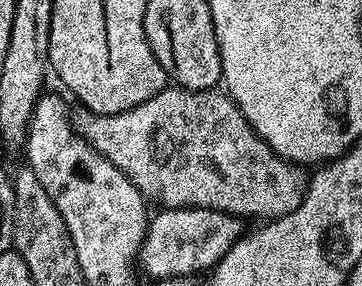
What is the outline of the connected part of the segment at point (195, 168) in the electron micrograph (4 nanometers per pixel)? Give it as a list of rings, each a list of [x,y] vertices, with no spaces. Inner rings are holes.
[[[165,87],[158,95],[154,95],[146,103],[134,107],[125,113],[119,113],[113,117],[103,117],[100,113],[80,111],[74,120],[74,129],[92,148],[97,149],[102,156],[109,161],[118,171],[125,173],[145,198],[161,201],[159,204],[165,209],[217,209],[223,213],[230,213],[233,217],[247,219],[247,217],[264,217],[263,219],[275,219],[285,217],[292,213],[304,201],[304,195],[308,192],[309,174],[301,166],[289,163],[275,153],[250,127],[248,120],[240,114],[240,108],[236,102],[228,96],[227,92],[216,89],[182,89],[179,87]]]

